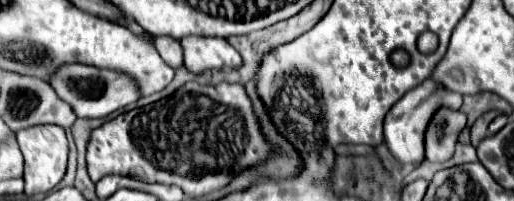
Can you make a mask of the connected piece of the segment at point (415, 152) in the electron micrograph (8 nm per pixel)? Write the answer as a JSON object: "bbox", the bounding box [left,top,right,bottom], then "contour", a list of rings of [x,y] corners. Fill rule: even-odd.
{"bbox":[385,80,461,164],"contour":[[[425,80],[423,84],[419,84],[419,88],[409,90],[385,116],[385,144],[391,152],[391,156],[399,162],[399,164],[419,164],[423,162],[423,134],[425,128],[433,116],[433,112],[441,106],[449,106],[449,108],[459,108],[461,106],[461,96],[455,92],[443,92],[443,88],[437,88],[431,80]]]}

